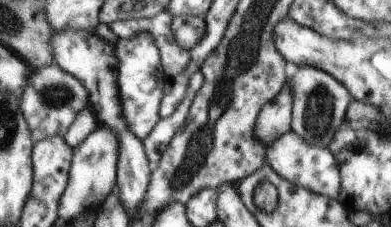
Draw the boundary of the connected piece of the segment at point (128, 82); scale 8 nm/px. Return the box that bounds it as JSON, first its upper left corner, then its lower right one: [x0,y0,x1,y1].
[114,32,165,140]

